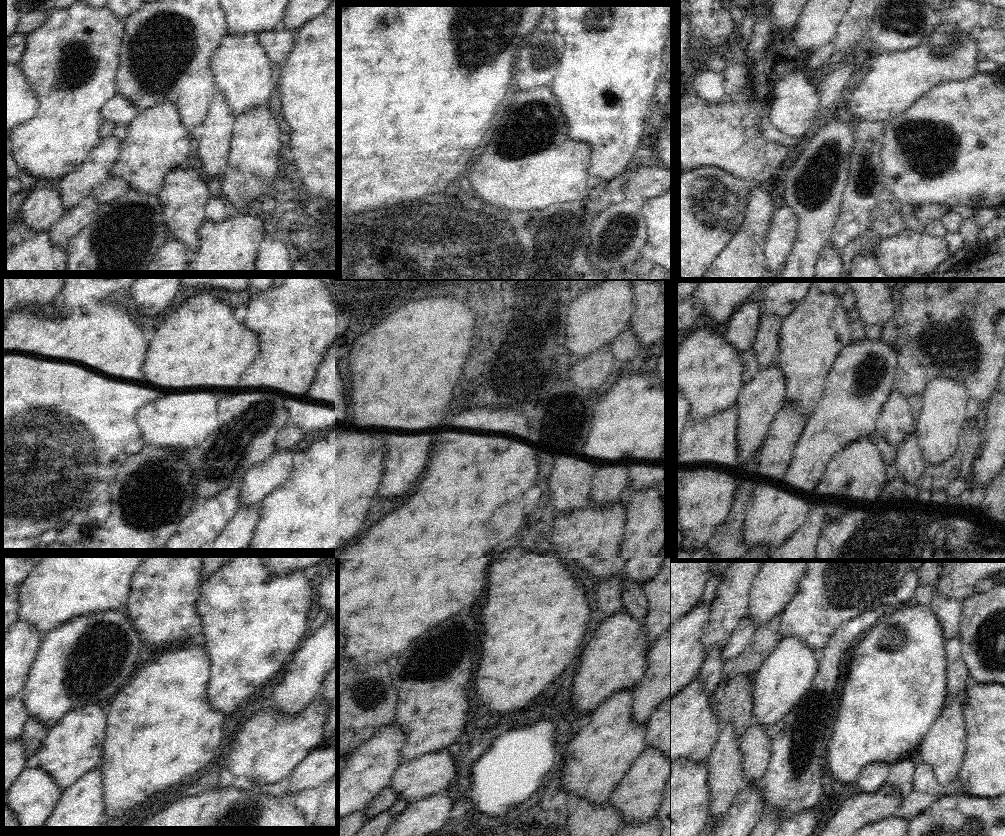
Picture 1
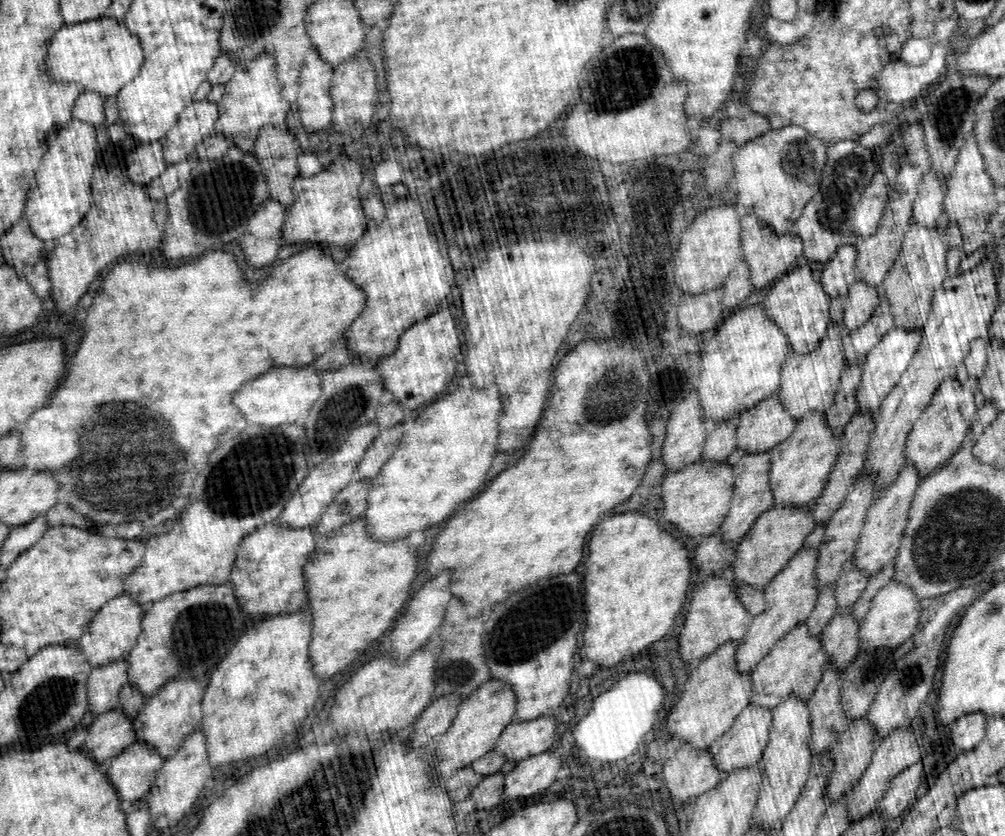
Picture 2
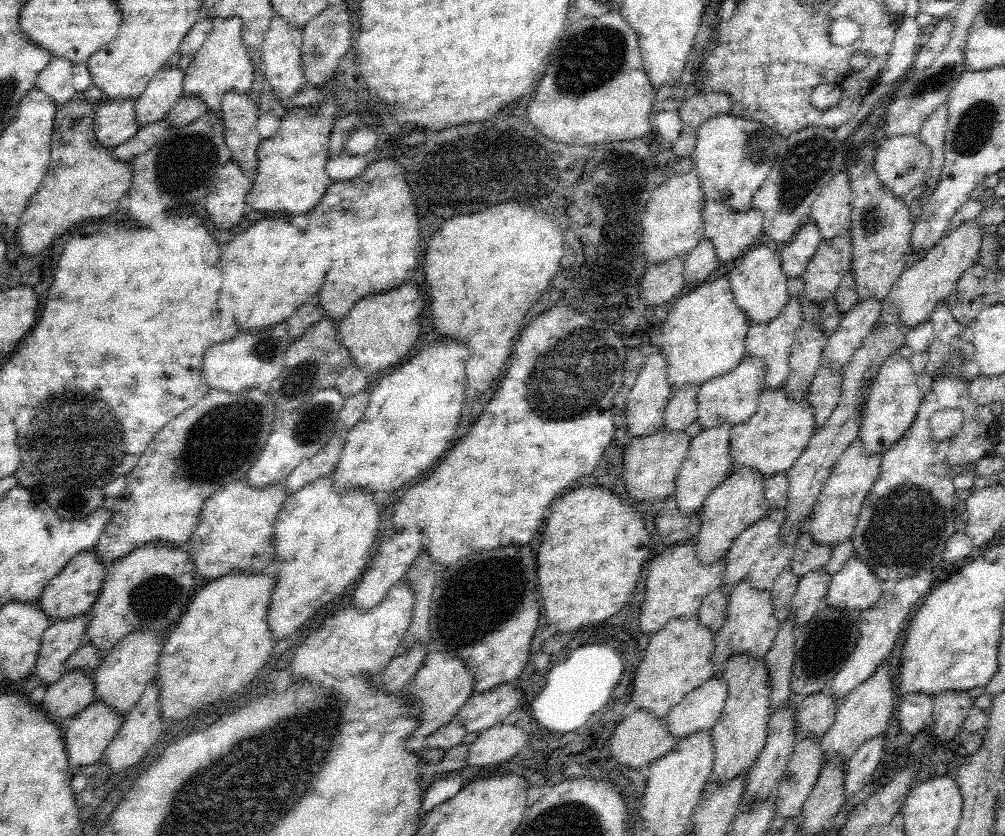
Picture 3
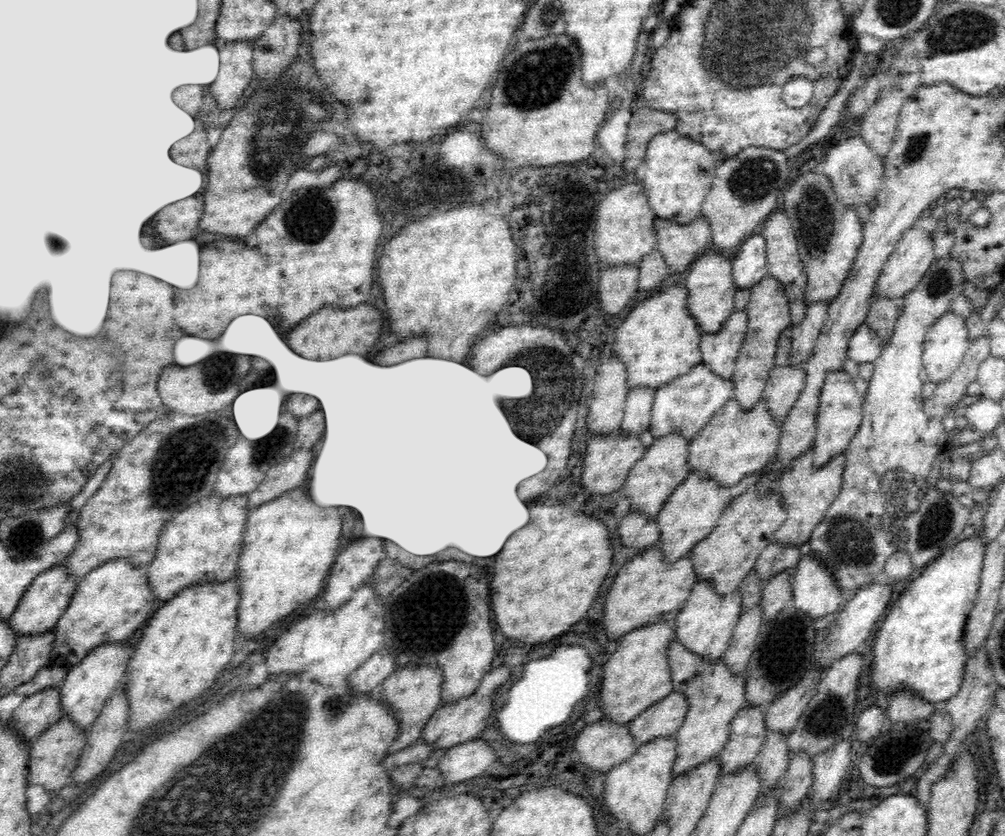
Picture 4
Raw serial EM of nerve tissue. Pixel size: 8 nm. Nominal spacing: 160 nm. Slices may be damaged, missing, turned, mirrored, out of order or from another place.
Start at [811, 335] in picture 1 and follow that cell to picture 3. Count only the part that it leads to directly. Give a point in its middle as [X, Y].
[881, 225]

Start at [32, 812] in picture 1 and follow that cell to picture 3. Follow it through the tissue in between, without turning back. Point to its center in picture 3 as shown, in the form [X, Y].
[87, 735]

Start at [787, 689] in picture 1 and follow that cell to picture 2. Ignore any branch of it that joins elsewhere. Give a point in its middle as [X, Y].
[894, 611]

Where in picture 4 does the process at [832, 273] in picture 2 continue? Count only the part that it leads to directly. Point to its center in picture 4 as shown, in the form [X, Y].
[750, 267]

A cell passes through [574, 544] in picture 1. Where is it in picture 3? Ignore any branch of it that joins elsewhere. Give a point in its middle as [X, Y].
[651, 463]

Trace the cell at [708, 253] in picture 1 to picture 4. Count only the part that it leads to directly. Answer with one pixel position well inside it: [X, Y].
[679, 173]

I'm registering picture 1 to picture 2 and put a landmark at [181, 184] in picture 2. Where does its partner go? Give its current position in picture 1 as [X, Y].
[94, 213]

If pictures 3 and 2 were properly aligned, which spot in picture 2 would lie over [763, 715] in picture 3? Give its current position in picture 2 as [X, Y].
[822, 721]

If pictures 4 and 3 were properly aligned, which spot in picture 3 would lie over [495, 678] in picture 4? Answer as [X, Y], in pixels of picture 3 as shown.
[548, 647]

